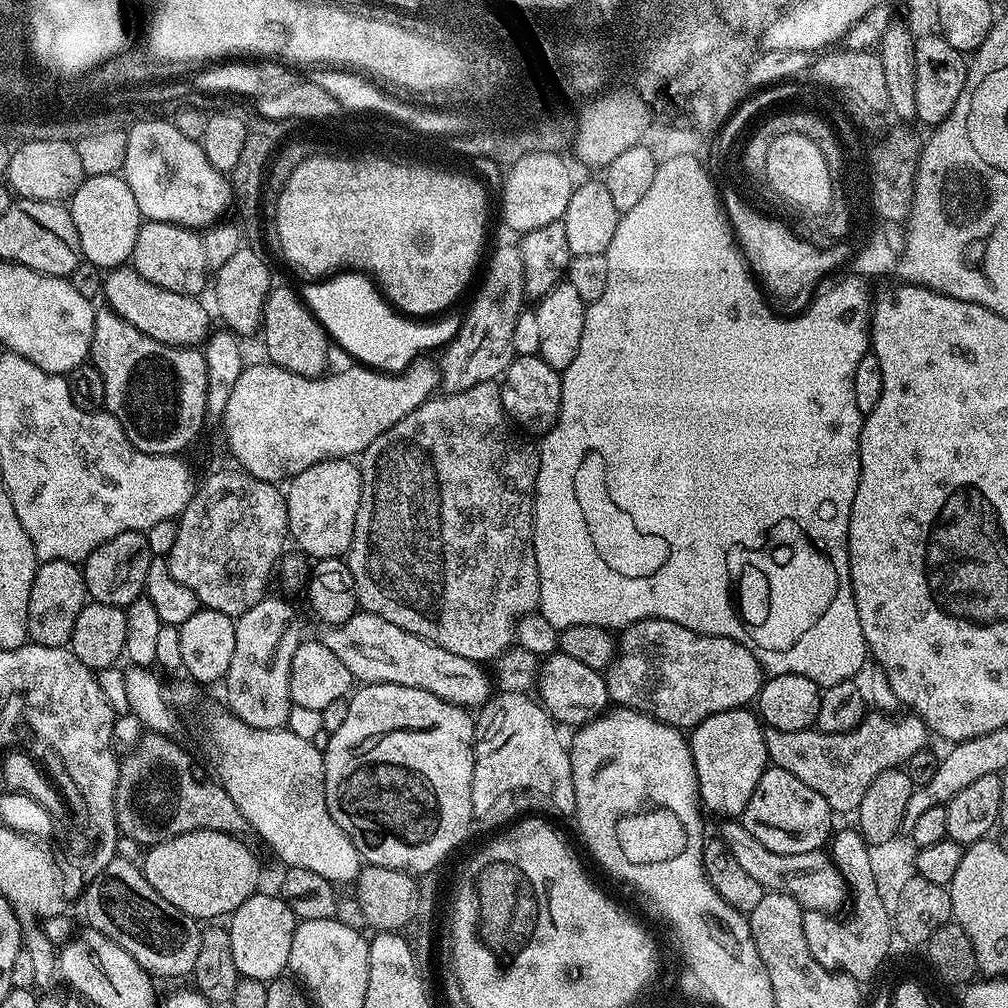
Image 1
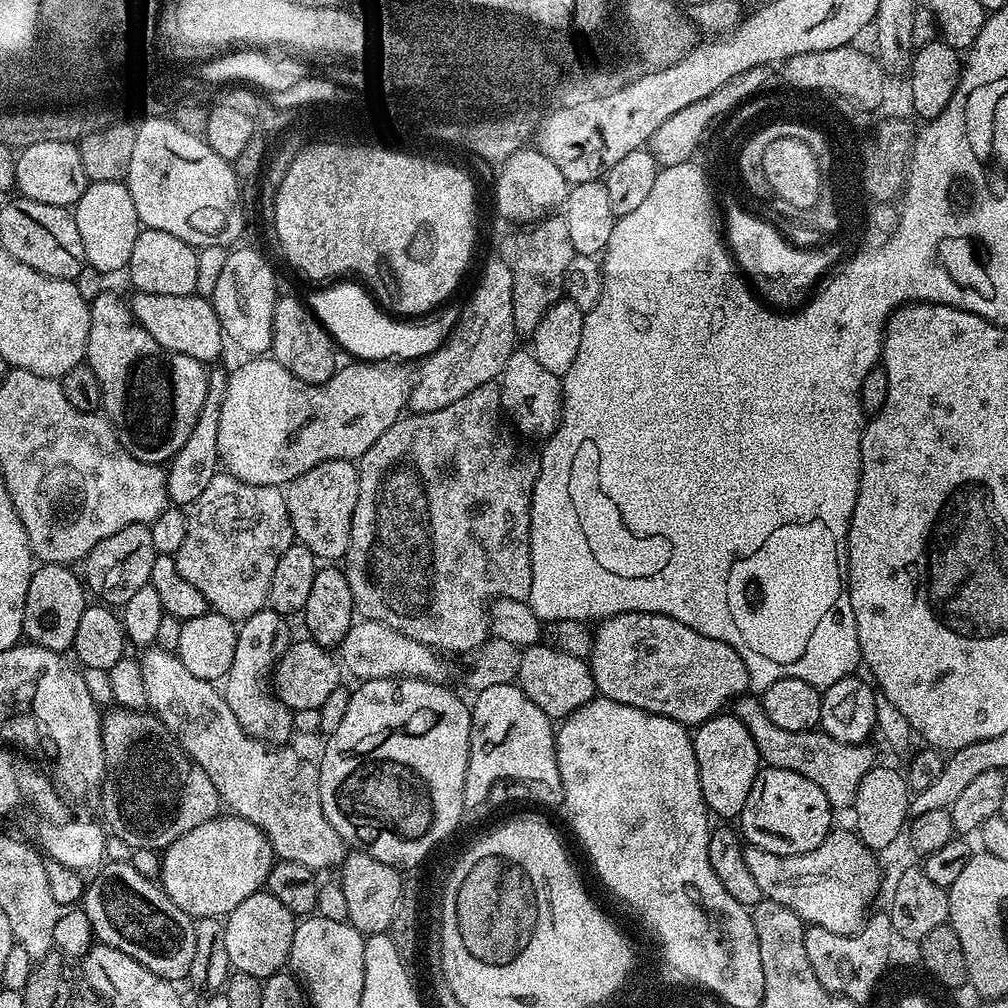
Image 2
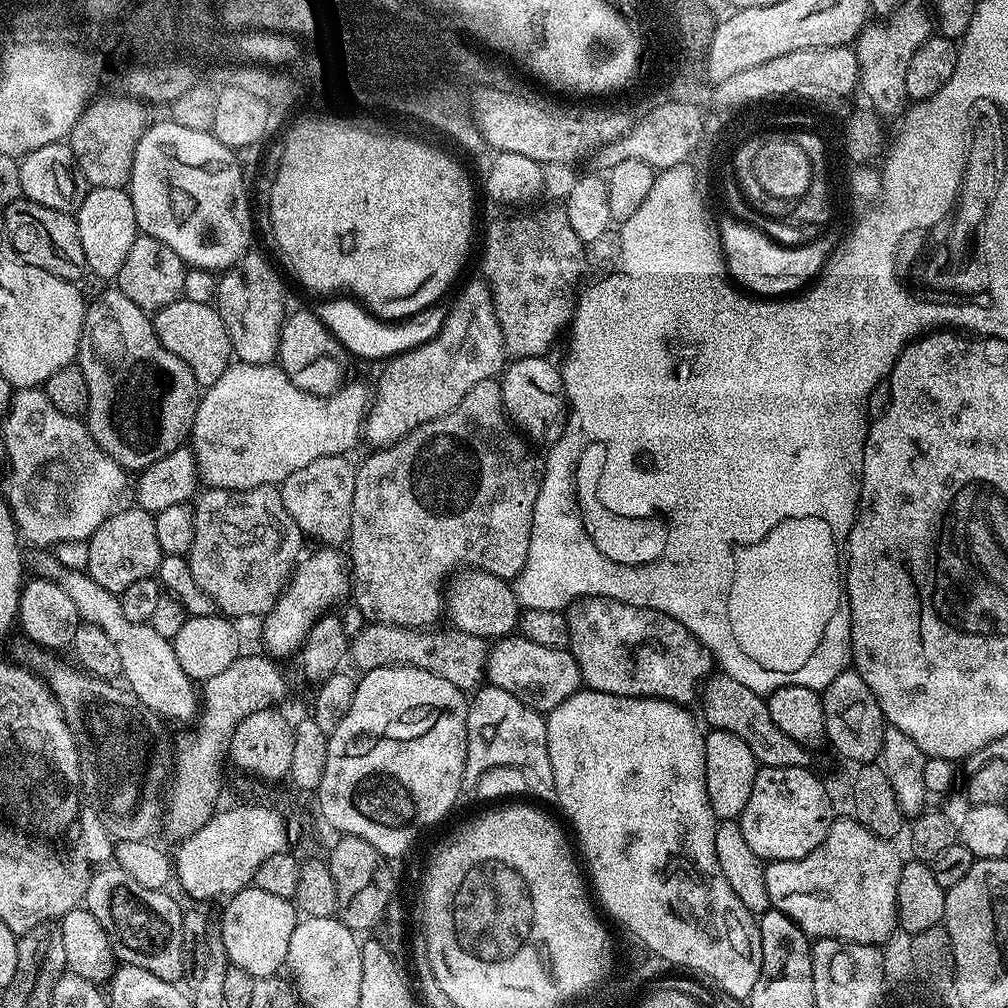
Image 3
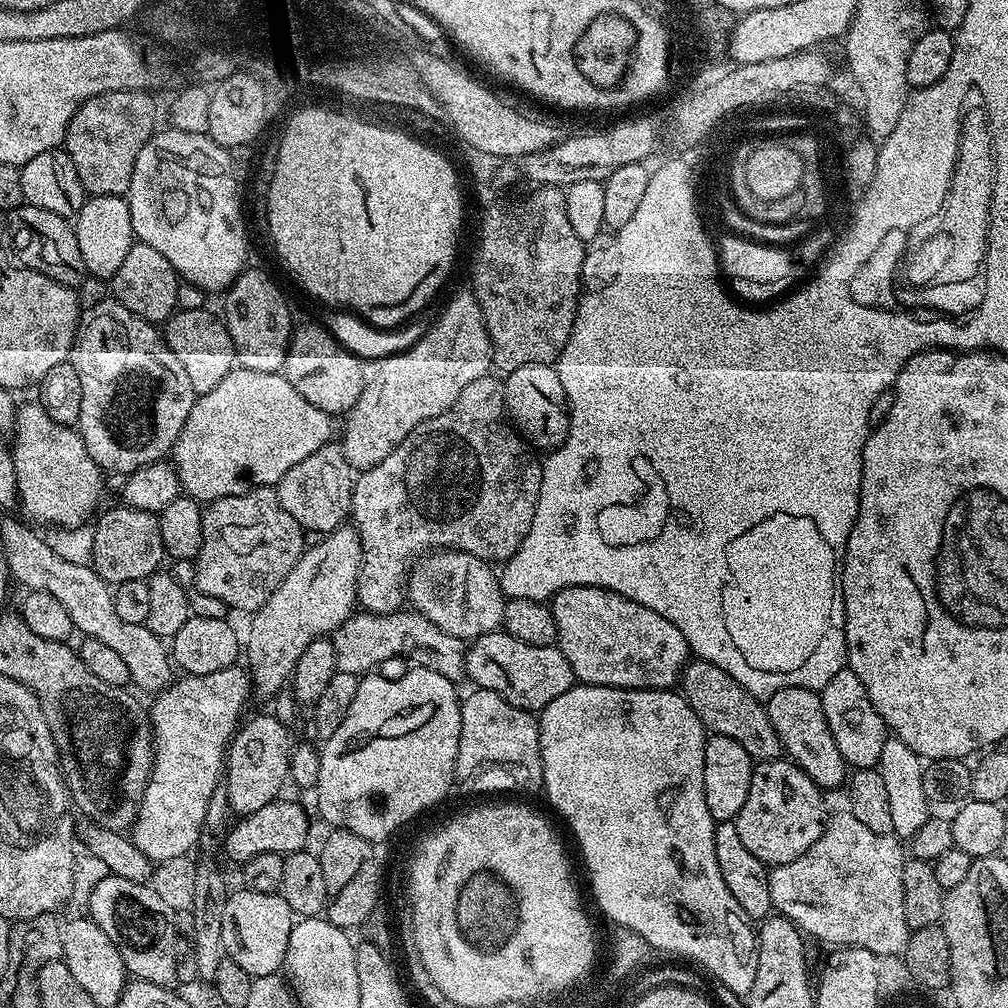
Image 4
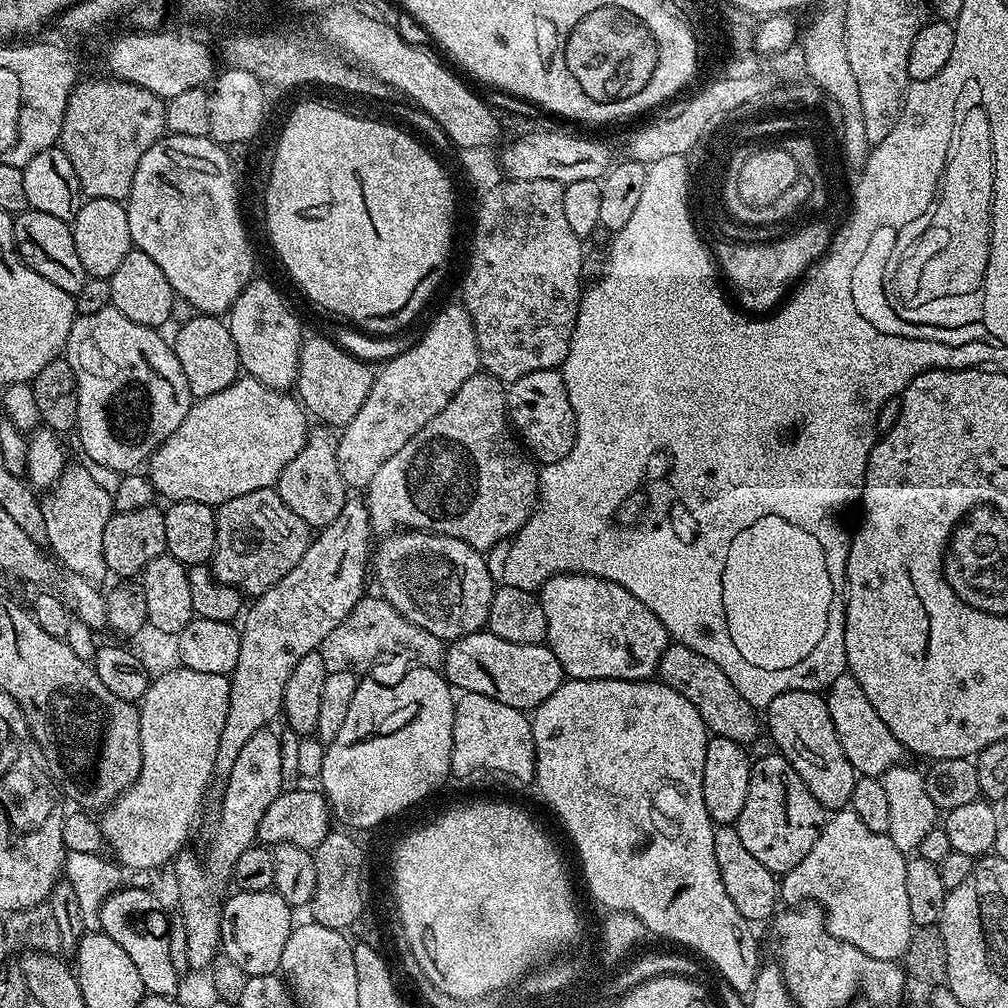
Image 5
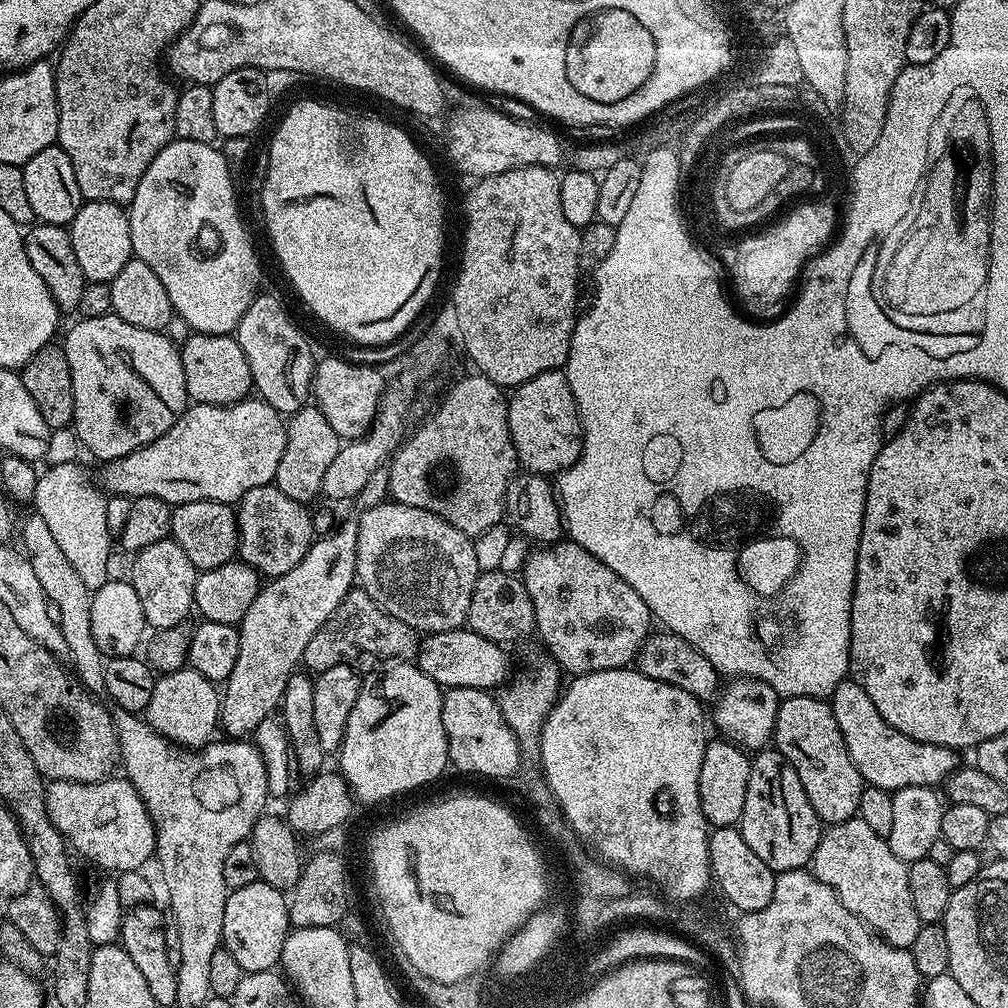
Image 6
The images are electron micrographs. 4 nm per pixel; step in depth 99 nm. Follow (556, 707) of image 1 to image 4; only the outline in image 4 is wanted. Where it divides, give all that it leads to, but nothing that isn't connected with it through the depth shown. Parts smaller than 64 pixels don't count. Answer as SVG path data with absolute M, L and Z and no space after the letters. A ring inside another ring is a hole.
M503 630L488 632L471 641L464 653L464 675L473 680L476 688L490 690L515 708L533 714L543 712L546 705L554 702L558 694L566 694L574 683L570 662L566 662L559 647L530 646L530 642L518 642L518 638Z

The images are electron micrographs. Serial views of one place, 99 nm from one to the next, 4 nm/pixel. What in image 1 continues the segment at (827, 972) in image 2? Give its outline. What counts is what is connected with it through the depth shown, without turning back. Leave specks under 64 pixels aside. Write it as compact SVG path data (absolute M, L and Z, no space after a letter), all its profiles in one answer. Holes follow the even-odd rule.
M850 826L839 832L840 829L831 837L830 857L850 893L850 902L852 898L852 913L845 920L839 920L836 914L805 911L802 918L802 934L806 934L806 946L810 946L810 954L814 954L814 958L818 958L822 966L857 976L867 976L875 972L878 967L883 967L889 959L888 947L891 946L892 940L894 941L894 920L882 904L877 883L874 882L873 868L870 867L870 854L868 853L869 844L863 840L855 827Z

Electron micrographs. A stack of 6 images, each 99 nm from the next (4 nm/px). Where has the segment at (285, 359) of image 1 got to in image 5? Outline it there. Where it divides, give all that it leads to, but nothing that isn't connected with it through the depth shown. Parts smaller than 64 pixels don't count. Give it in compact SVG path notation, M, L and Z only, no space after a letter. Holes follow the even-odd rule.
M312 336L301 343L294 392L307 415L312 418L317 416L321 425L343 429L354 414L362 410L362 402L366 402L366 394L370 394L373 379L373 365L351 356L335 339Z

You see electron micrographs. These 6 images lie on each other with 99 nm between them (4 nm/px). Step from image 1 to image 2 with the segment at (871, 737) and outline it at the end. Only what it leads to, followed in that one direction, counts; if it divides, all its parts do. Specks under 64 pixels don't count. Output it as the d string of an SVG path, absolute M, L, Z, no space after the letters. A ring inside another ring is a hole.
M752 694L737 696L731 705L730 712L731 715L738 718L738 722L742 722L742 726L746 726L746 730L750 730L750 738L754 738L761 761L767 767L794 770L798 774L802 774L802 778L810 778L810 782L814 782L814 786L818 786L822 790L822 794L826 794L826 798L832 803L833 809L846 808L848 810L853 807L855 794L858 792L862 778L877 763L878 758L868 749L867 743L843 744L834 738L830 738L822 730L795 732L794 730L782 730L782 726L774 726L774 722L770 722L770 718L766 714L763 703L757 697L755 700Z

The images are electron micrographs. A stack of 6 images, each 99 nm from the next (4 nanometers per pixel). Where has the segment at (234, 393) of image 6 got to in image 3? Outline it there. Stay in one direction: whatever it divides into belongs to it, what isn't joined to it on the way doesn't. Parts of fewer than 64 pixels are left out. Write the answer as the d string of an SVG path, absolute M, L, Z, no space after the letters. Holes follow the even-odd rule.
M181 298L170 302L170 306L159 308L152 316L152 325L158 342L162 342L170 354L178 354L178 358L190 366L190 374L194 374L201 389L214 386L214 382L218 382L218 378L226 374L229 364L233 363L230 334L213 305Z

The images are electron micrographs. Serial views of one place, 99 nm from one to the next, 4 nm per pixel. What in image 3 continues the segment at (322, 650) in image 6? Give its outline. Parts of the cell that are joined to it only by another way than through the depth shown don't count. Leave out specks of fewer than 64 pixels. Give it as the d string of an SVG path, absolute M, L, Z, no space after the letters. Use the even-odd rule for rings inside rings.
M371 622L363 626L365 628L357 636L355 633L350 640L350 660L360 670L407 664L409 668L430 670L430 674L438 674L438 678L446 678L446 682L454 682L454 686L465 690L475 690L485 683L490 653L490 644L485 637L459 630L440 633L432 632L436 630L399 628Z

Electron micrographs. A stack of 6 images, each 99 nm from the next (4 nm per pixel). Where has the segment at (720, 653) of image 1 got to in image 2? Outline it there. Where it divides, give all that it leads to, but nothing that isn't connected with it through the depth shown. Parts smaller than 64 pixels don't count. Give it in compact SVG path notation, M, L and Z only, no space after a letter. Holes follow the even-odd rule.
M627 612L626 614L609 616L608 619L599 621L594 628L590 663L592 677L599 695L610 698L614 702L622 702L626 706L638 706L638 710L646 710L650 714L662 714L666 718L685 726L699 726L705 724L711 716L721 715L735 701L737 696L745 695L750 688L748 664L742 662L740 655L729 644L714 638L706 638L706 634L698 634L698 630L690 630L690 626L682 626L682 622L678 622L674 618L653 612Z

